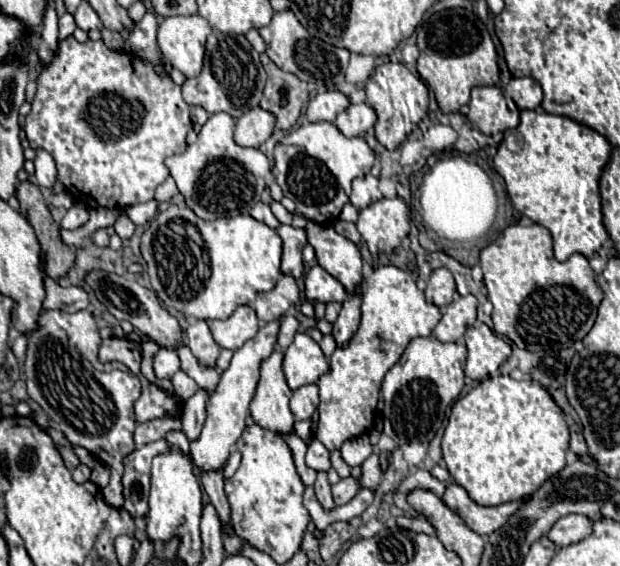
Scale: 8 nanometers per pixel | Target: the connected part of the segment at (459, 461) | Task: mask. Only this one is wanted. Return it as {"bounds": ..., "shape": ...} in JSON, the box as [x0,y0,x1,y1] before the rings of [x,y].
{"bounds":[441,365,569,505],"shape":[[[501,365],[495,375],[485,379],[471,379],[465,375],[464,384],[469,385],[462,391],[467,393],[460,395],[453,403],[449,423],[441,441],[443,459],[451,477],[479,505],[501,505],[529,497],[531,493],[535,493],[535,489],[539,489],[539,485],[543,485],[543,481],[547,481],[547,477],[553,477],[555,473],[559,473],[559,469],[563,469],[569,449],[569,427],[551,395],[531,379],[515,381],[509,375],[503,377],[500,367]]]}

